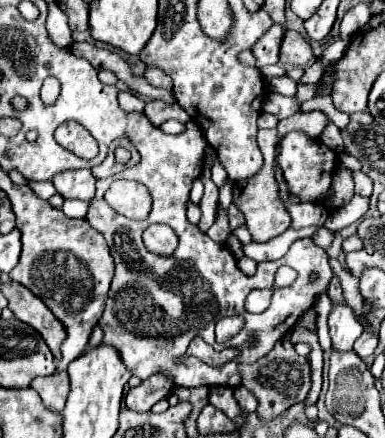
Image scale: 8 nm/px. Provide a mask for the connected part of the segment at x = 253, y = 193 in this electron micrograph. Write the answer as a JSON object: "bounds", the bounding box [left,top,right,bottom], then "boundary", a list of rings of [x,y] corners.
{"bounds":[233,130,291,242],"boundary":[[[259,130],[259,148],[263,152],[263,166],[257,176],[241,182],[233,182],[233,204],[243,212],[245,224],[253,236],[255,242],[267,242],[279,234],[283,234],[289,224],[291,216],[285,210],[283,202],[279,200],[277,192],[277,180],[273,176],[273,162],[275,162],[275,144],[277,144],[277,130]]]}

